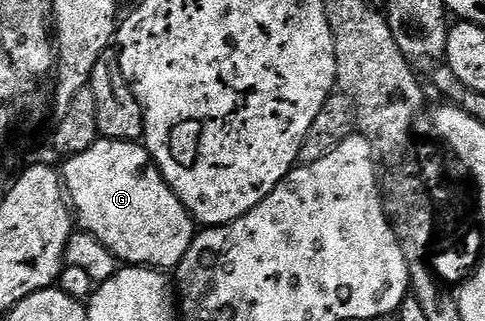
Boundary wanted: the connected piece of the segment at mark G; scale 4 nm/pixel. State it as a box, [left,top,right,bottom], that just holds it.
[60,139,196,271]

